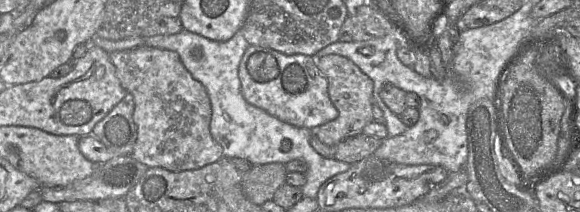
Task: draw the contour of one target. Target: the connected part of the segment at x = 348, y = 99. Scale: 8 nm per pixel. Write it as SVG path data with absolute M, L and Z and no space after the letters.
M326 55L318 59L316 65L328 81L329 97L339 114L336 119L310 130L322 143L334 147L346 138L362 133L364 127L373 121L374 82L352 60L344 56Z

